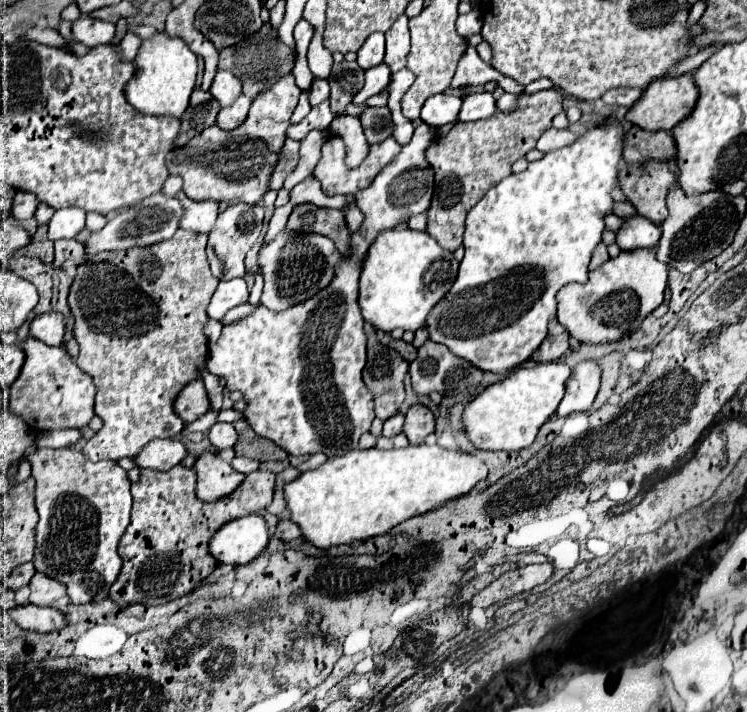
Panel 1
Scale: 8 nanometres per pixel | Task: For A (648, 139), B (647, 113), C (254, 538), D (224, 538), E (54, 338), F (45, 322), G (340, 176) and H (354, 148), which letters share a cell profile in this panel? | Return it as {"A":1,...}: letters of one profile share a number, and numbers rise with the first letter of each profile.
{"A":1,"B":2,"C":3,"D":3,"E":4,"F":4,"G":5,"H":6}

